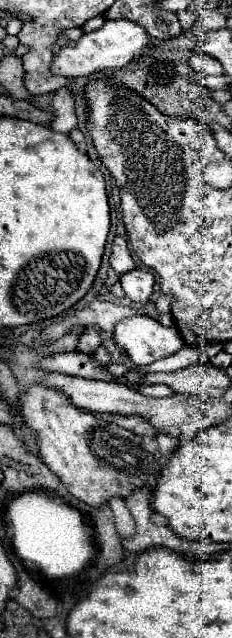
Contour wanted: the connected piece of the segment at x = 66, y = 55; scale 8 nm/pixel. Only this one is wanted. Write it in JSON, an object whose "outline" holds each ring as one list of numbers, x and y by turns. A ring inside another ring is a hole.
{"outline":[[105,20,105,24,89,34,83,34,75,48,61,48,51,64,53,74,63,74,65,78,87,78,97,72,115,72,141,56,141,52,149,46,147,30,131,20]]}

